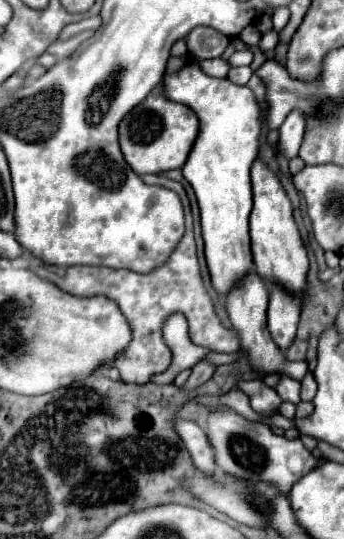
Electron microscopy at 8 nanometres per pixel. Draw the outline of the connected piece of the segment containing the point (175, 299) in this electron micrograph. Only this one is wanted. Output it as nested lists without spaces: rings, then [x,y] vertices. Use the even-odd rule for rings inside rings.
[[[145,175],[143,181],[147,185],[159,185],[159,187],[165,187],[165,189],[171,189],[175,191],[181,201],[183,201],[183,207],[185,207],[185,235],[183,239],[179,241],[175,253],[171,255],[171,259],[167,263],[163,263],[163,267],[147,273],[147,275],[141,275],[141,273],[135,273],[135,271],[129,271],[129,269],[109,269],[109,267],[89,267],[89,265],[77,265],[77,267],[69,267],[67,269],[67,275],[59,281],[59,287],[63,291],[69,291],[71,295],[77,295],[77,297],[95,297],[95,295],[103,295],[111,301],[117,303],[117,307],[121,309],[121,313],[127,317],[127,323],[131,327],[131,341],[129,345],[111,361],[111,365],[107,365],[105,369],[109,367],[117,367],[119,373],[121,373],[121,379],[125,383],[147,383],[149,381],[149,375],[153,373],[163,373],[169,369],[171,365],[171,349],[167,347],[165,339],[163,339],[163,325],[167,321],[169,315],[173,313],[183,313],[187,323],[189,323],[189,339],[191,343],[195,345],[205,345],[205,347],[211,347],[213,351],[219,351],[219,353],[233,353],[241,347],[241,339],[239,339],[239,333],[233,331],[233,329],[227,329],[221,325],[219,317],[215,315],[215,309],[213,309],[213,303],[211,303],[211,297],[203,285],[203,279],[201,279],[201,271],[199,271],[199,261],[197,261],[197,253],[195,253],[195,239],[193,239],[193,223],[191,223],[191,211],[189,211],[189,199],[187,199],[187,193],[183,189],[181,183],[177,181],[171,181],[163,175]]]

